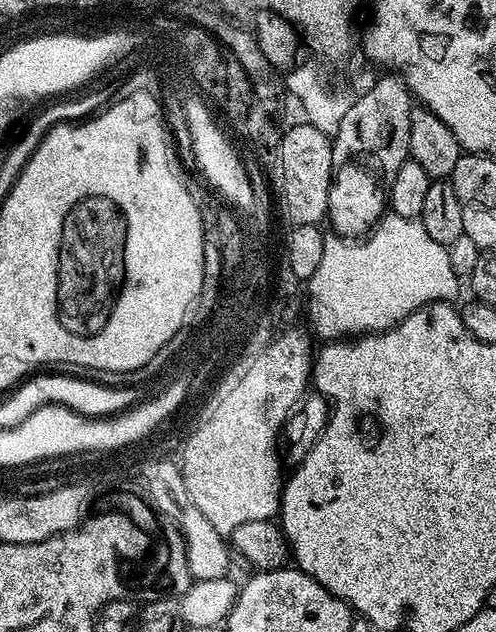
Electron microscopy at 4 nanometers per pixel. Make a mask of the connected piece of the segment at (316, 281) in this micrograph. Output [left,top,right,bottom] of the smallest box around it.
[306,216,462,340]

